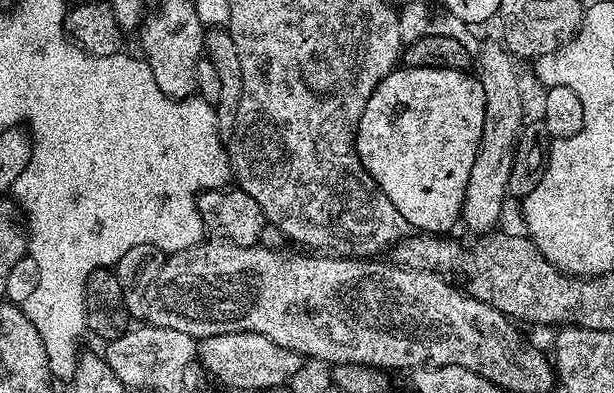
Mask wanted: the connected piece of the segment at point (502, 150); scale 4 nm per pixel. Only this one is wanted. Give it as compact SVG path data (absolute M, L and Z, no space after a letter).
M500 41L487 42L482 46L477 77L483 86L483 133L461 207L462 225L477 232L473 234L487 234L498 225L503 202L507 200L513 150L525 124L523 92L513 63L512 55Z

